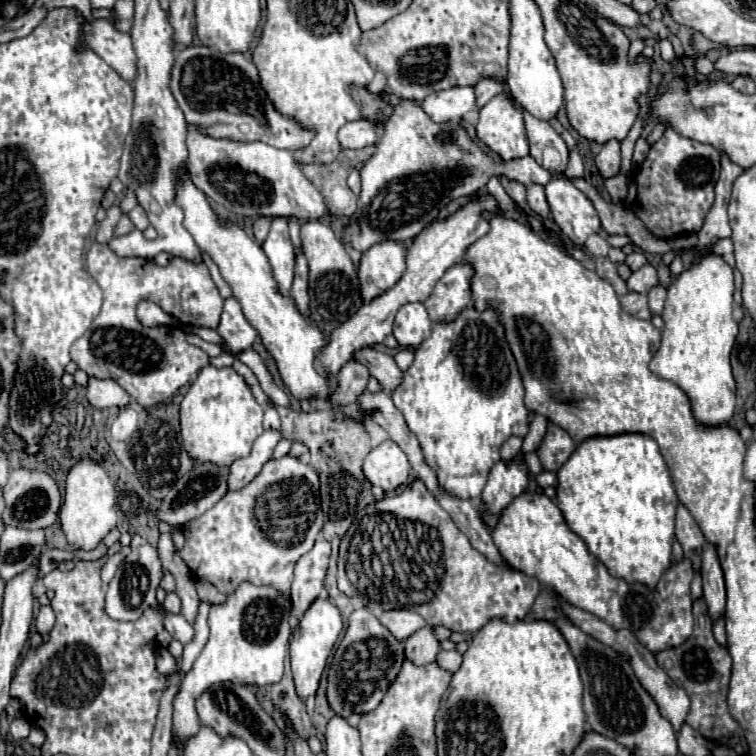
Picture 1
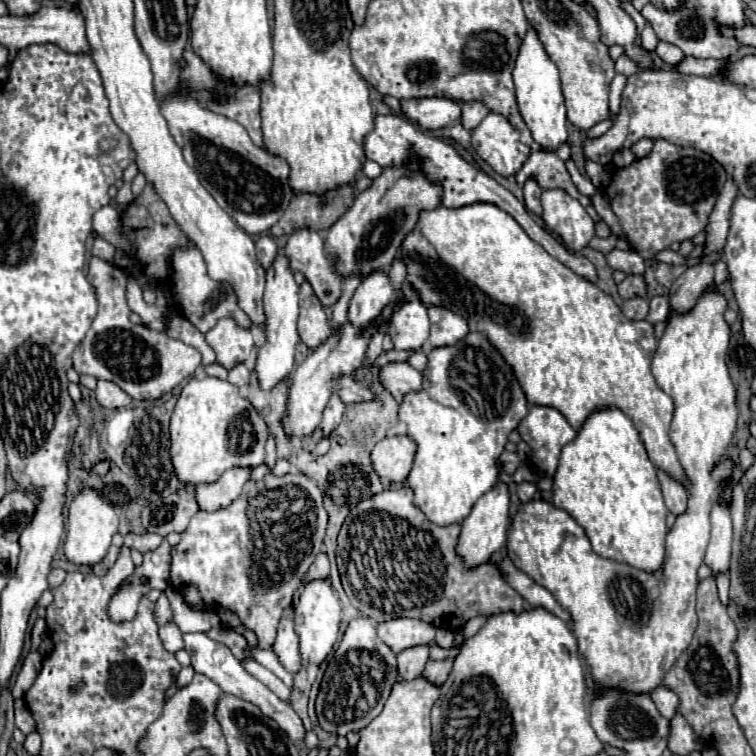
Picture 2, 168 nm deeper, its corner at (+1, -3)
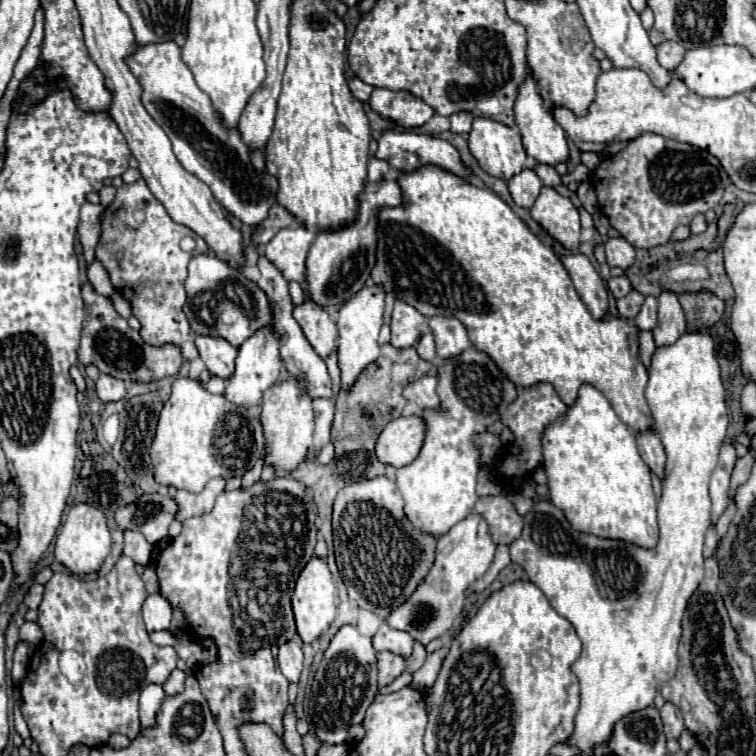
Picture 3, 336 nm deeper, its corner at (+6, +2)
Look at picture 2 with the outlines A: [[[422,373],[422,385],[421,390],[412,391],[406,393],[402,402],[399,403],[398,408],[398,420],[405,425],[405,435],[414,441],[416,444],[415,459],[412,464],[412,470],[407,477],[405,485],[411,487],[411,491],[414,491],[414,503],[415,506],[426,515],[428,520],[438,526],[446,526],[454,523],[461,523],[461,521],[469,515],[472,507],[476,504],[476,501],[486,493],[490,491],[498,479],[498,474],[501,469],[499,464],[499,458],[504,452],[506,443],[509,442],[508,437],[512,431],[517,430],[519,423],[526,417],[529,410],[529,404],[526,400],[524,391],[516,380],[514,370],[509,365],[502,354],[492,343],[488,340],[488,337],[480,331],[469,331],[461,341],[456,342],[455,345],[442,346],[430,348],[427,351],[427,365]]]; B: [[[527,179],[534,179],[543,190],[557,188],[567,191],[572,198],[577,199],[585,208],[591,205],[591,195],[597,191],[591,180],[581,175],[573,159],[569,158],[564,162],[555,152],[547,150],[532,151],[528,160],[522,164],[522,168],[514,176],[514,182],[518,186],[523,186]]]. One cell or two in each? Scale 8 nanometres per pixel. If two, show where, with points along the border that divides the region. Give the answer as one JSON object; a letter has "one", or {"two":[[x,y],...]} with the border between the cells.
{"A":"one","B":{"two":[[565,162],[565,169],[573,184],[590,197]]}}

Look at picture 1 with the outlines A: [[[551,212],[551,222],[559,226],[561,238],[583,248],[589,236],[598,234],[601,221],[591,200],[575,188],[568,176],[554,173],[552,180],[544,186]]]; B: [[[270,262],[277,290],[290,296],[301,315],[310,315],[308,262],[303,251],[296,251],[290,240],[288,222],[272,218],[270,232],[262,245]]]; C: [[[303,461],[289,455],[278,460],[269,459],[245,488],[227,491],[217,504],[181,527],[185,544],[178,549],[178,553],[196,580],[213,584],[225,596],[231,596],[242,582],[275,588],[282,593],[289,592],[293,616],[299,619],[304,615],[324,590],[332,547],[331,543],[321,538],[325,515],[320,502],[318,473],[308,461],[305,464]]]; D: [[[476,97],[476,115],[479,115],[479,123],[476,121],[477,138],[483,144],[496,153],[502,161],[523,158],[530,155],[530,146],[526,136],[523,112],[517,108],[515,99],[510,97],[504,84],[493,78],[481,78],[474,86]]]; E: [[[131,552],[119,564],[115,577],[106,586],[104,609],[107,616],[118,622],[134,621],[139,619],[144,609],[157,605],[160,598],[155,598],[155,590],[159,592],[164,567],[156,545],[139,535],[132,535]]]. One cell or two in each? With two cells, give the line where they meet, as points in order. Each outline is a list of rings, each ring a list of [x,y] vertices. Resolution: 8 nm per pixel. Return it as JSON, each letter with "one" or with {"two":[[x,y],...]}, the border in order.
{"A":"one","B":{"two":[[297,252],[295,254],[292,284],[289,290],[290,295]]},"C":{"two":[[320,538],[296,562],[289,591]]},"D":{"two":[[505,90],[497,93],[477,111]]},"E":"one"}

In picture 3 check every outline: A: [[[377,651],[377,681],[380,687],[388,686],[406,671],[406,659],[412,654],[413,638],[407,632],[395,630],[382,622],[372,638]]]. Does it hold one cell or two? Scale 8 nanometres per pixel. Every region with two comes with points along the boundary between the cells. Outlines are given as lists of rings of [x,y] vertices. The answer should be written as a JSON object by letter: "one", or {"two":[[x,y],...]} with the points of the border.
{"A":{"two":[[377,653],[381,650],[387,650],[399,654],[405,659]]}}

